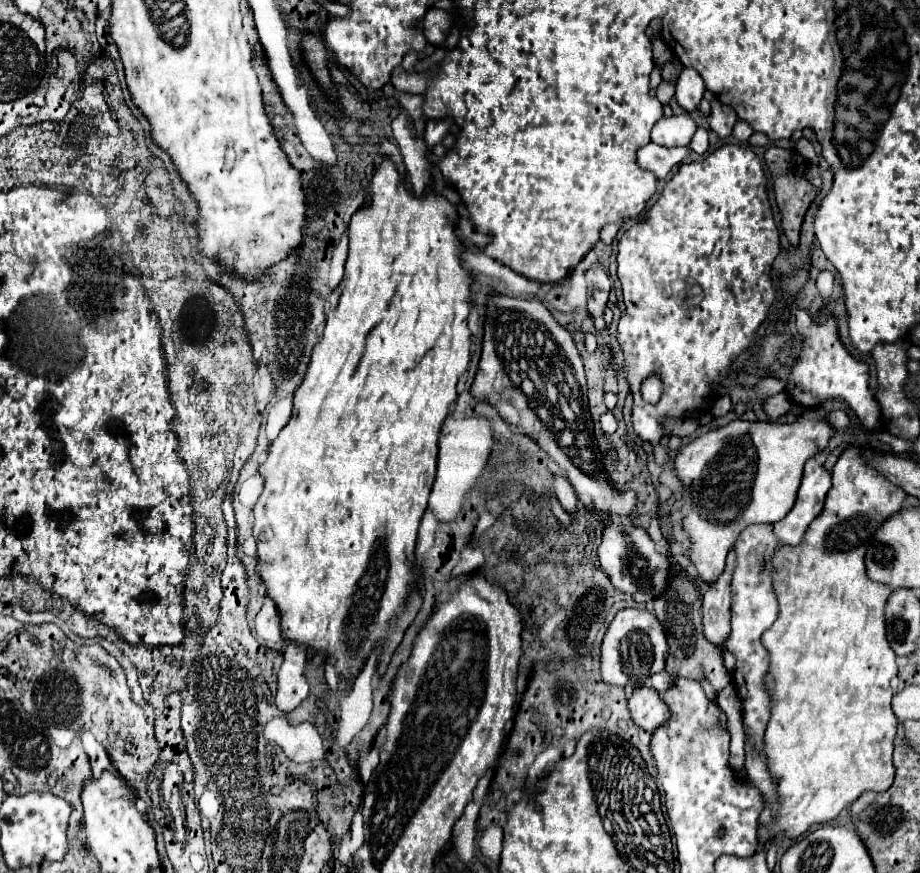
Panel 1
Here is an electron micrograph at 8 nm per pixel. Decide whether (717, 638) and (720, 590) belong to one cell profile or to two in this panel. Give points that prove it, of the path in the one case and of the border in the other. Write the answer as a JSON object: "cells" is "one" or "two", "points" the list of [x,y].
{"cells":"one","points":[[720,614]]}

